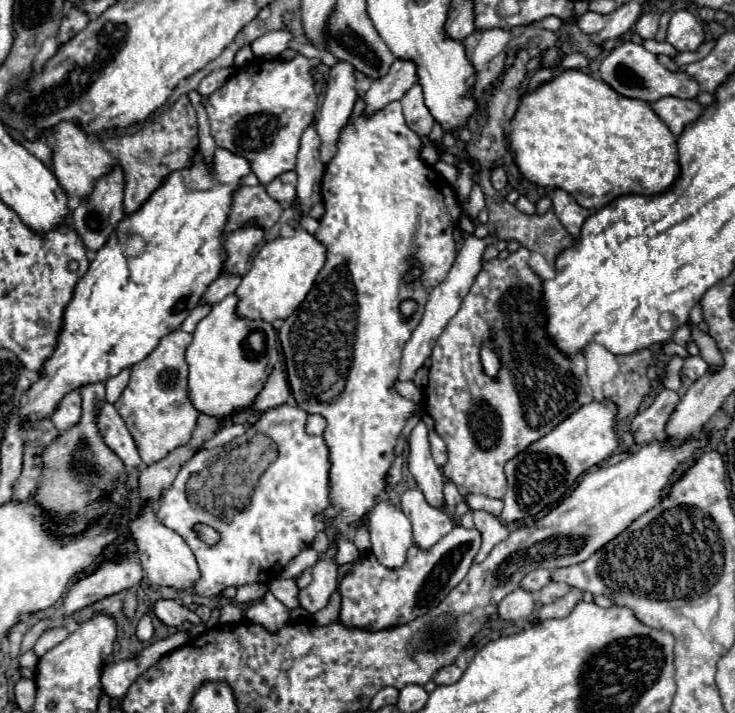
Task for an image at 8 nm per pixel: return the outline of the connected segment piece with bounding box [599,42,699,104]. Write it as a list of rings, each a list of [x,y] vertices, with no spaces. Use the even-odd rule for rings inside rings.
[[[623,42],[621,46],[613,48],[609,52],[609,56],[601,62],[599,74],[601,74],[601,80],[607,82],[621,96],[627,96],[633,100],[643,100],[649,104],[657,102],[659,98],[665,98],[665,96],[693,100],[699,94],[699,84],[695,84],[695,80],[691,80],[691,76],[687,76],[681,68],[675,72],[667,70],[663,64],[659,64],[655,54],[647,52],[641,44],[635,44],[635,42]]]

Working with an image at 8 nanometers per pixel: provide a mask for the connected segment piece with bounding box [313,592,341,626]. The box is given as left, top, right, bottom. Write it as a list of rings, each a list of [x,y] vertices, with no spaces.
[[[335,592],[335,594],[331,596],[329,604],[327,604],[321,612],[317,612],[317,614],[313,616],[313,624],[323,626],[323,624],[333,624],[333,622],[337,622],[337,618],[339,618],[339,606],[341,606],[341,596],[339,596],[339,592]]]

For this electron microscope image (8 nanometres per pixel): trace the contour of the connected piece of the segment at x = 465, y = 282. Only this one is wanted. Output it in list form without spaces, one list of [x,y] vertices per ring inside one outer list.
[[[469,234],[469,236],[467,236],[467,240],[465,240],[463,248],[459,250],[457,260],[455,260],[455,264],[453,264],[451,272],[447,274],[447,278],[445,278],[445,280],[443,280],[437,288],[433,288],[433,290],[431,290],[429,300],[427,300],[427,304],[425,304],[423,320],[421,320],[421,324],[415,328],[415,332],[413,332],[411,340],[405,344],[403,358],[401,358],[401,372],[399,372],[399,380],[413,380],[415,372],[417,372],[417,370],[425,364],[425,360],[431,356],[431,350],[433,350],[433,346],[435,346],[437,338],[439,338],[439,336],[441,336],[441,332],[445,330],[447,322],[449,322],[449,320],[457,314],[457,310],[459,310],[459,306],[461,306],[463,296],[469,292],[469,288],[471,288],[471,284],[473,284],[475,276],[479,274],[479,270],[481,270],[481,266],[483,266],[483,250],[485,250],[485,246],[487,246],[487,244],[491,244],[491,242],[493,242],[493,238],[491,238],[491,236],[487,236],[487,238],[483,238],[483,240],[481,240],[481,238],[475,238],[473,234]]]

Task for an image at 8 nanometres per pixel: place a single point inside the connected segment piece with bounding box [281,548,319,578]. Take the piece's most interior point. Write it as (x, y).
(308, 557)

